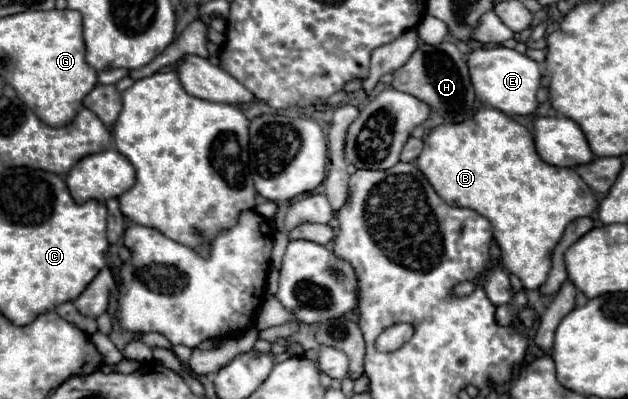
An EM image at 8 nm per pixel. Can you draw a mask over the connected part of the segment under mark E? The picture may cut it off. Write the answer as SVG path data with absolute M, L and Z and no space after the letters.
M494 46L494 48L478 48L466 56L466 64L470 70L470 80L476 92L476 98L492 108L502 110L504 114L532 114L538 108L536 90L540 86L542 74L540 66L530 60L526 54L520 54L512 48Z

